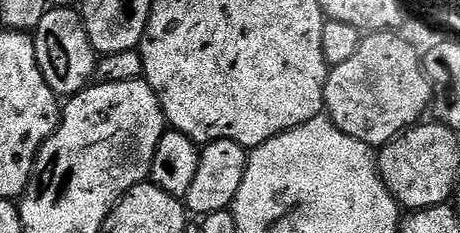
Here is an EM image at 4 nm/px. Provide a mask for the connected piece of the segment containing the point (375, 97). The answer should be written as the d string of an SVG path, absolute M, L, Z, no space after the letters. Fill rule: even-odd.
M391 30L372 32L360 39L357 54L353 54L349 62L336 64L328 71L323 102L326 115L337 126L337 130L349 134L349 138L357 138L372 146L382 146L407 129L414 128L426 117L423 116L426 112L428 115L433 104L431 88L433 84L427 79L421 56L407 41Z

